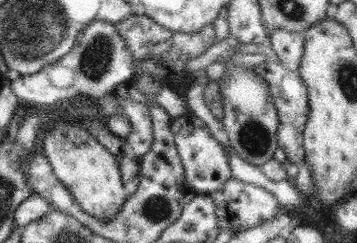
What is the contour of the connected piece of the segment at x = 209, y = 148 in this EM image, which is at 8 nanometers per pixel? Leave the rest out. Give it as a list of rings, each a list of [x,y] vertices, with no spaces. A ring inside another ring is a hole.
[[[185,113],[173,119],[171,132],[185,169],[186,181],[190,187],[193,187],[198,193],[206,194],[222,189],[224,183],[231,178],[231,169],[225,149],[210,134],[206,123],[194,114]]]

